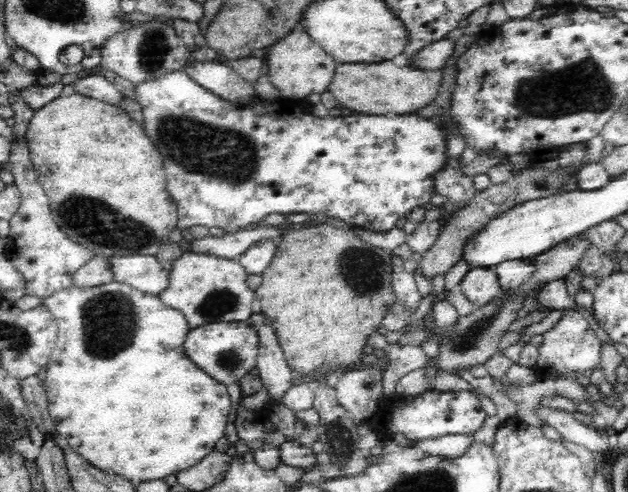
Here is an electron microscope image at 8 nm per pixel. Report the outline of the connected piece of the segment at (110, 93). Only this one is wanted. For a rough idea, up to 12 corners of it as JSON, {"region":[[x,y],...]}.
{"region":[[84,74],[69,91],[120,107],[120,93],[104,75]]}

